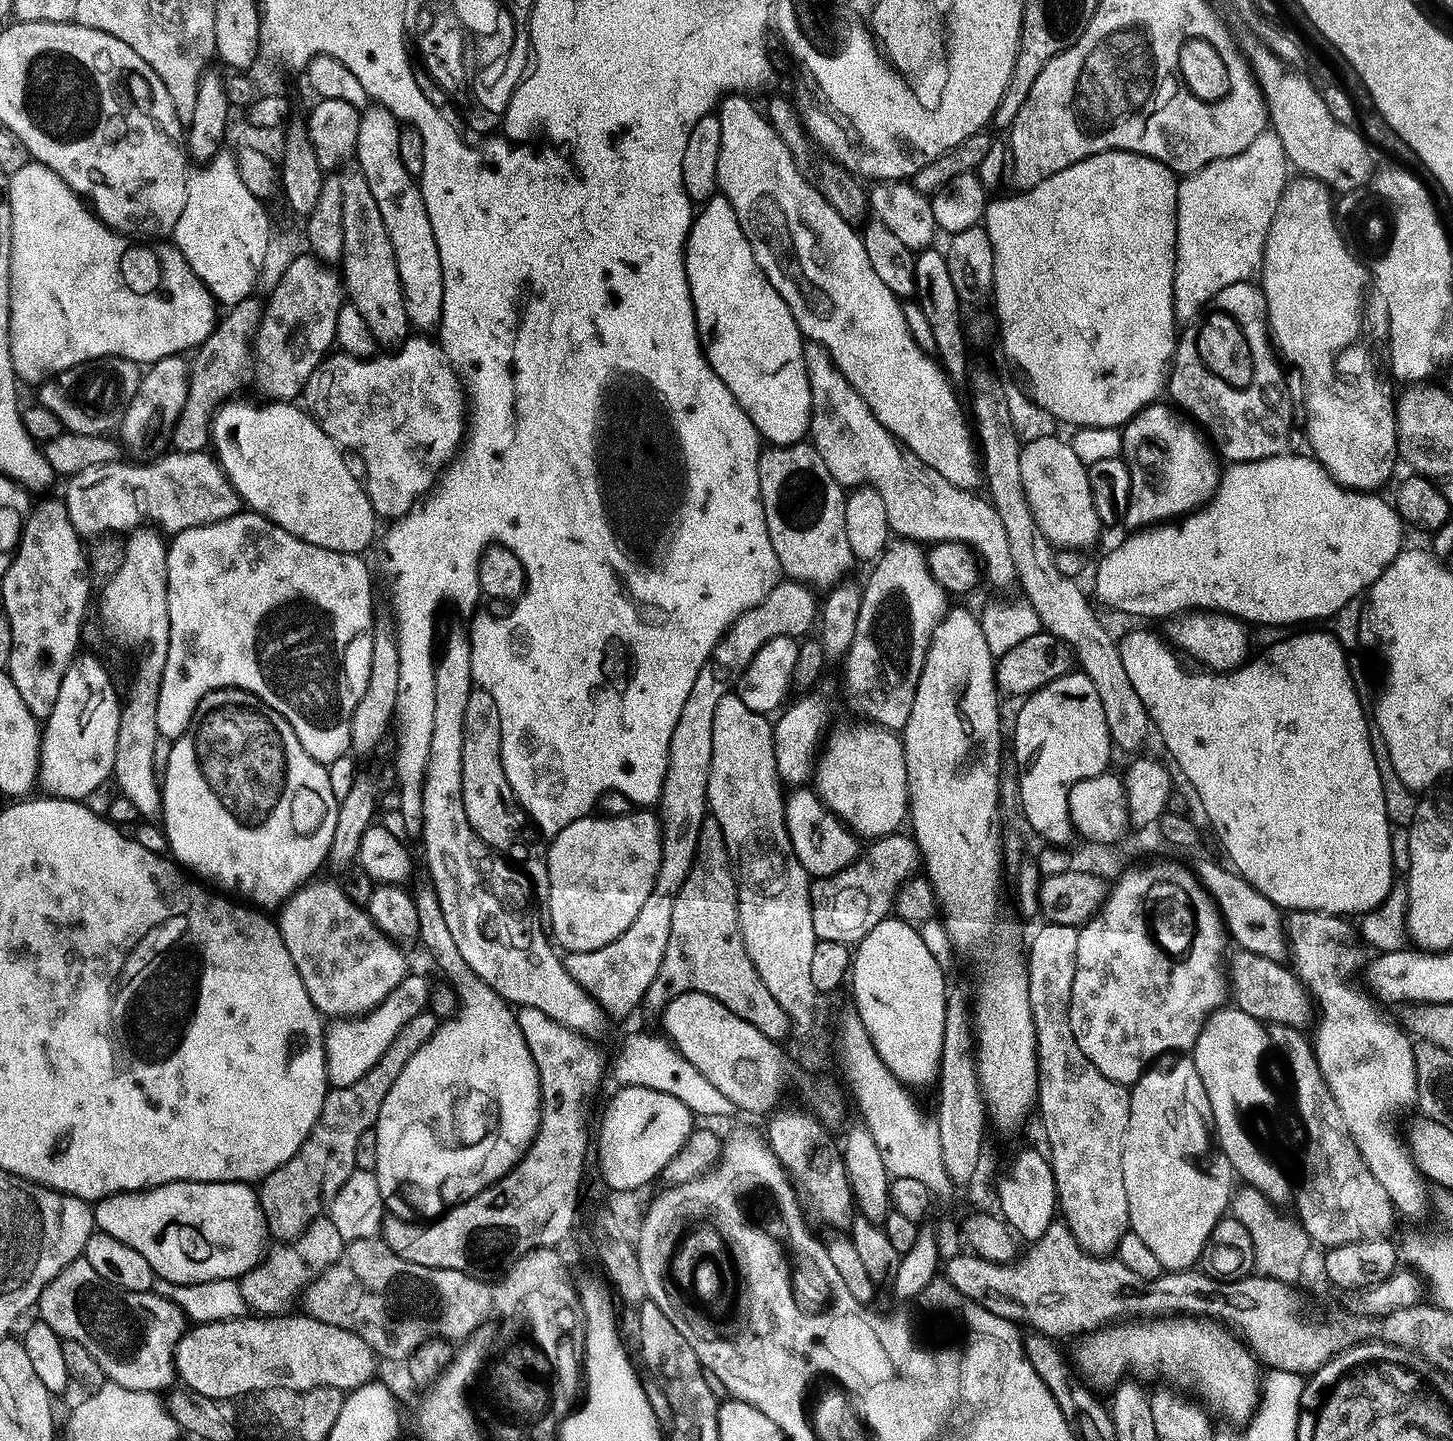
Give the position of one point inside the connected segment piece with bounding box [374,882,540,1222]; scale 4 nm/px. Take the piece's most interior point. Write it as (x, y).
(482, 1044)

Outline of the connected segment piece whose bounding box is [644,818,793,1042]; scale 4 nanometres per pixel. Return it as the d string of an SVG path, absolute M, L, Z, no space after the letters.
M705 819L700 827L700 841L696 843L696 862L674 898L674 914L670 914L670 938L662 966L644 996L647 1007L663 1009L669 1000L687 992L710 994L730 1014L738 1014L742 1022L762 1030L766 1038L784 1042L793 1031L792 1019L774 1002L770 987L758 978L754 962L746 952L746 942L740 933L736 877L728 859L728 847L718 822Z

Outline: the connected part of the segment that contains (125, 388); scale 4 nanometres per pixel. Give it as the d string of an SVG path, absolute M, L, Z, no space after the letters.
M104 356L101 360L93 360L87 366L81 366L78 368L67 368L64 372L59 373L51 382L45 383L43 385L44 388L40 392L40 400L45 404L46 407L49 408L50 411L53 412L54 415L57 416L58 419L61 420L61 425L67 426L72 430L83 430L86 432L93 432L96 436L103 436L105 434L111 433L114 428L114 416L112 420L112 412L119 413L121 411L122 405L125 403L127 397L133 396L136 392L136 387L140 384L140 377L142 375L141 369L137 364L134 363L133 360L127 360L126 358L122 358L121 356Z

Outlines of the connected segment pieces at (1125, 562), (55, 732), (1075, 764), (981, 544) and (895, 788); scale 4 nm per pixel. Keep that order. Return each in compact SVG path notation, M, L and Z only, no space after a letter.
M1285 454L1283 456L1271 456L1265 460L1246 460L1243 462L1233 463L1231 466L1223 469L1220 477L1220 485L1217 486L1216 493L1213 494L1212 499L1208 501L1201 508L1192 511L1185 515L1179 522L1165 522L1159 523L1152 527L1143 527L1139 530L1133 531L1130 536L1126 537L1120 545L1117 546L1113 552L1108 552L1100 560L1100 565L1096 568L1096 596L1104 604L1109 604L1112 608L1117 608L1120 612L1125 612L1128 616L1170 616L1169 618L1179 617L1181 614L1191 614L1199 610L1201 613L1218 612L1224 613L1228 616L1234 616L1237 619L1252 624L1300 624L1296 626L1304 626L1307 620L1324 620L1335 617L1336 613L1342 611L1347 604L1353 603L1357 598L1363 597L1368 589L1372 587L1374 581L1382 574L1382 570L1386 570L1386 566L1390 566L1390 562L1394 562L1396 555L1405 547L1404 530L1406 524L1401 520L1399 513L1391 503L1388 504L1380 497L1380 494L1373 494L1371 492L1357 492L1350 488L1344 488L1343 485L1337 484L1335 478L1329 475L1327 470L1322 467L1318 461L1311 455L1292 456L1293 454Z
M77 655L62 678L57 702L42 724L40 737L39 787L45 788L49 797L58 800L87 801L91 792L96 792L112 774L114 766L114 746L118 740L118 722L122 700L116 696L116 688L104 669L104 664L96 656Z
M1073 670L1062 678L1054 678L1054 682L1042 686L1021 704L1024 705L1016 716L1016 729L1012 732L1012 748L1016 751L1016 764L1020 767L1019 811L1024 812L1029 826L1044 842L1052 846L1068 846L1074 840L1072 824L1068 820L1070 786L1074 786L1074 782L1082 782L1082 778L1094 778L1094 774L1105 771L1109 767L1108 759L1114 753L1106 714L1102 714L1102 701L1098 699L1098 690L1094 690L1094 682L1090 682L1084 672Z
M805 341L803 361L806 362L806 374L810 382L810 398L812 399L812 426L810 442L822 454L822 462L826 462L826 470L830 470L834 480L844 485L845 489L867 486L878 490L882 494L882 502L886 505L888 527L897 537L913 542L939 542L953 540L968 545L982 561L982 576L989 580L996 588L1008 588L1017 583L1014 570L1014 558L1010 558L1010 542L1006 539L1006 526L1002 526L1002 518L998 518L998 510L991 499L977 494L972 490L965 490L946 482L934 466L926 466L912 452L905 451L899 440L874 418L874 410L866 406L862 394L850 386L850 382L838 370L834 358L821 343Z
M871 722L859 723L833 727L827 733L814 761L814 791L857 837L891 836L910 816L904 742L893 729Z

